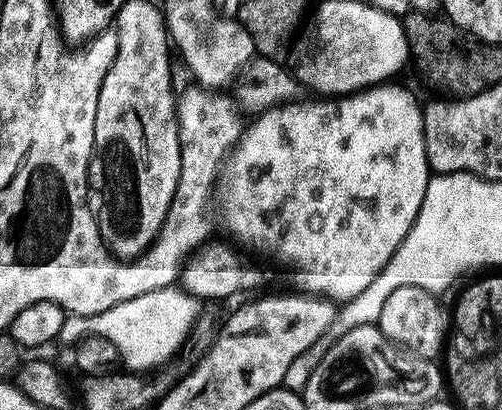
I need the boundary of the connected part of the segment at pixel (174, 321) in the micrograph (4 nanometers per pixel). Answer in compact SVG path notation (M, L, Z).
M173 285L159 291L146 289L139 297L129 298L103 313L88 316L88 330L103 333L111 341L115 341L118 356L133 355L133 359L137 359L137 373L149 373L154 370L153 355L157 355L157 369L161 369L184 345L201 307L202 300Z

